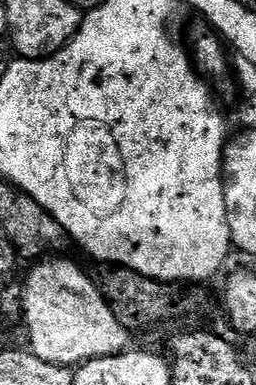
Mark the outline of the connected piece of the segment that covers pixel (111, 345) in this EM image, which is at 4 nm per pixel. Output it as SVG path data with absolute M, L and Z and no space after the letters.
M42 259L26 277L22 317L30 336L28 349L46 363L77 367L97 357L111 357L131 348L131 334L116 319L95 278L66 259Z

